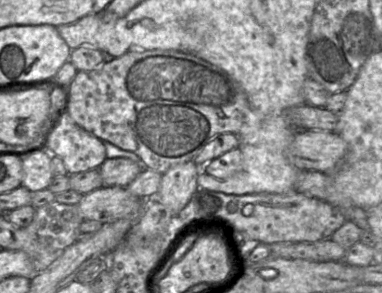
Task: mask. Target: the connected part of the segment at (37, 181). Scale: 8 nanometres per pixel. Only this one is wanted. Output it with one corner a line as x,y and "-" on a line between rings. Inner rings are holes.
37,151
22,157
22,186
31,192
47,189
55,178
51,166
52,157
48,151

